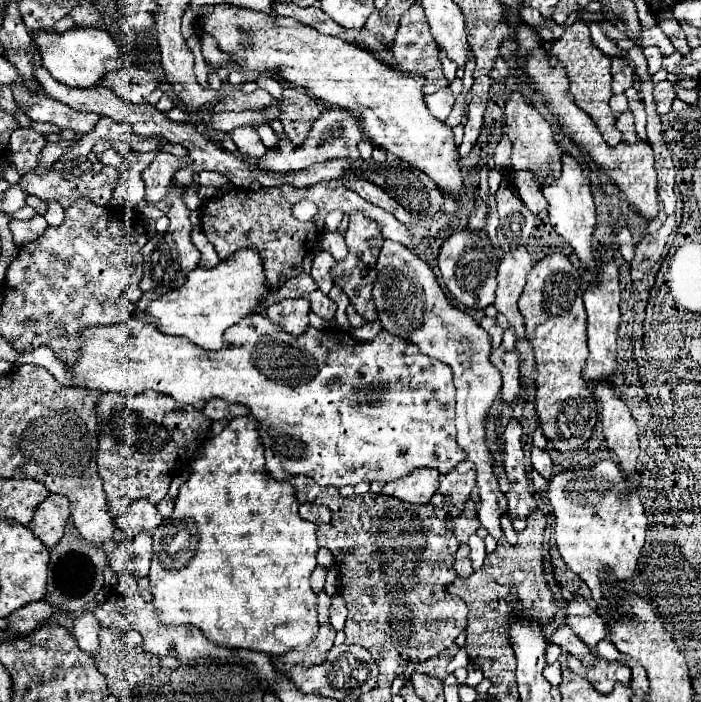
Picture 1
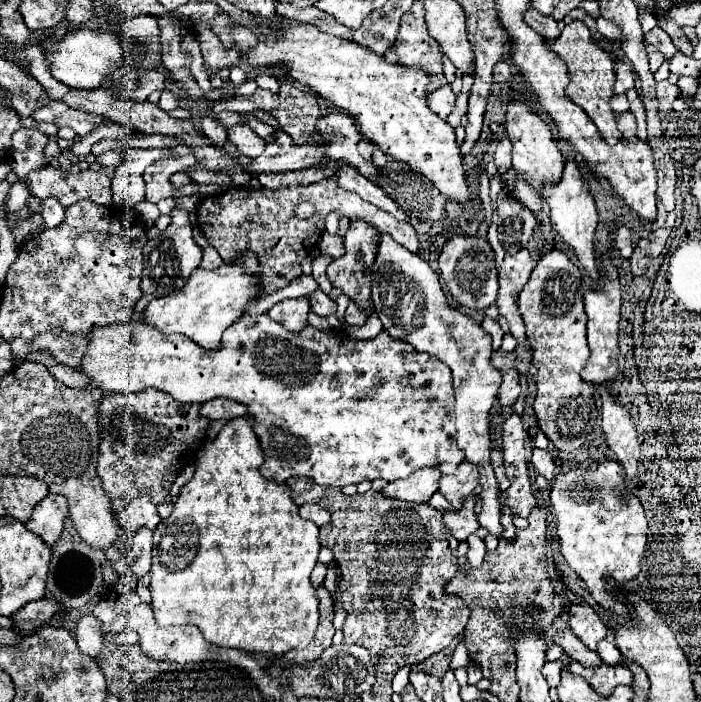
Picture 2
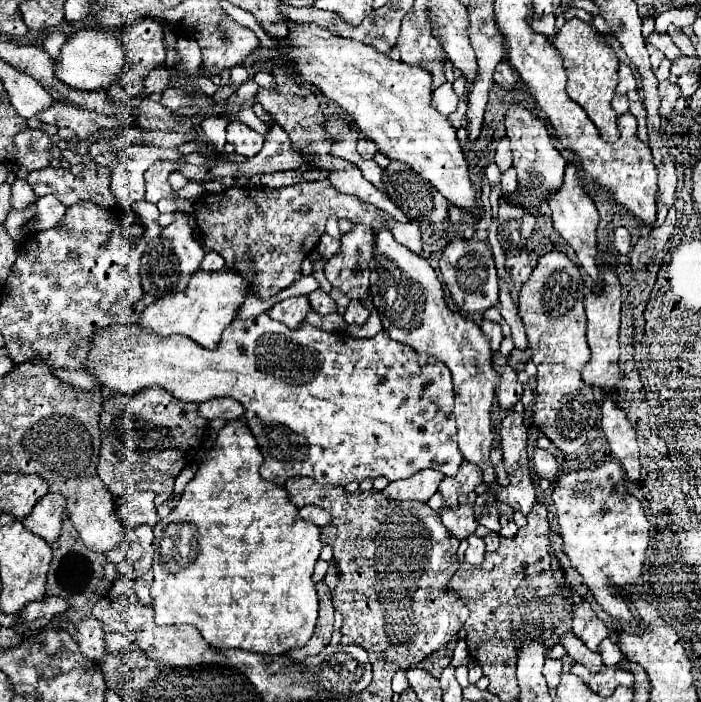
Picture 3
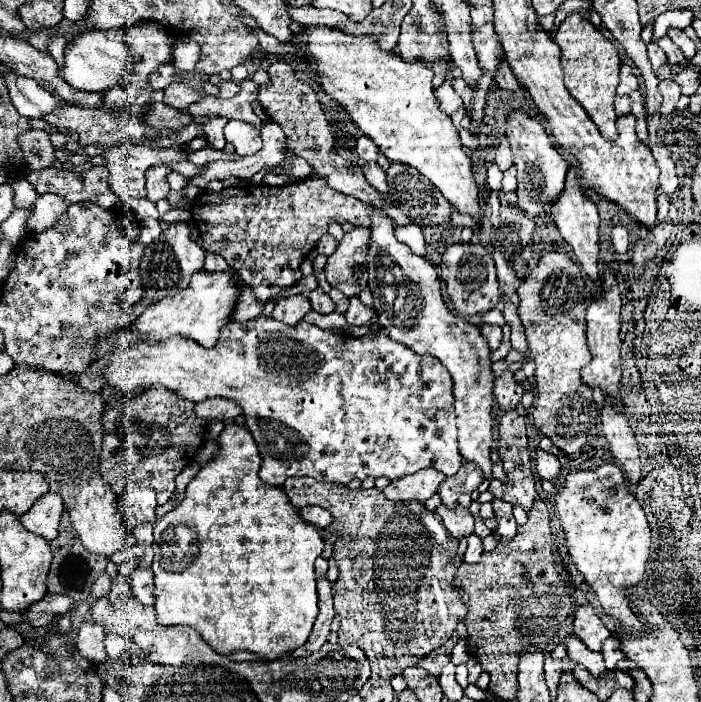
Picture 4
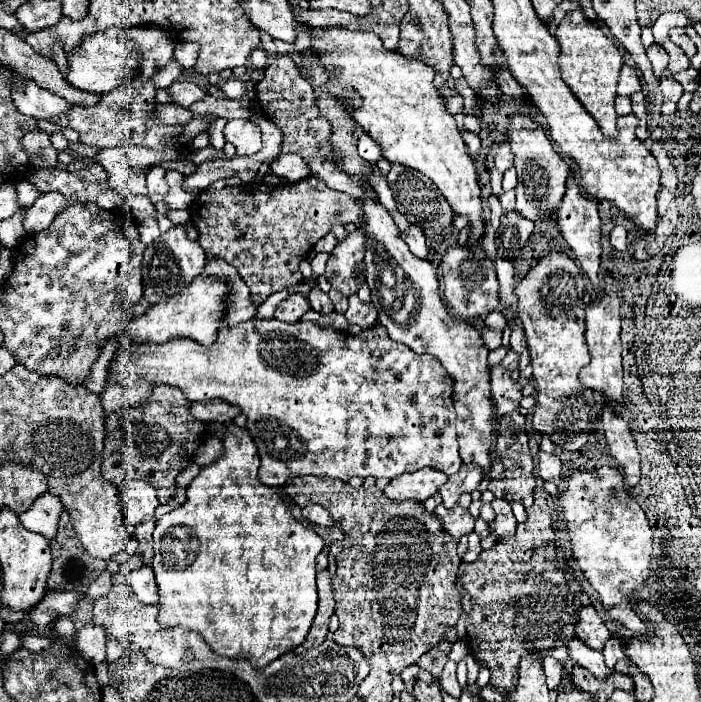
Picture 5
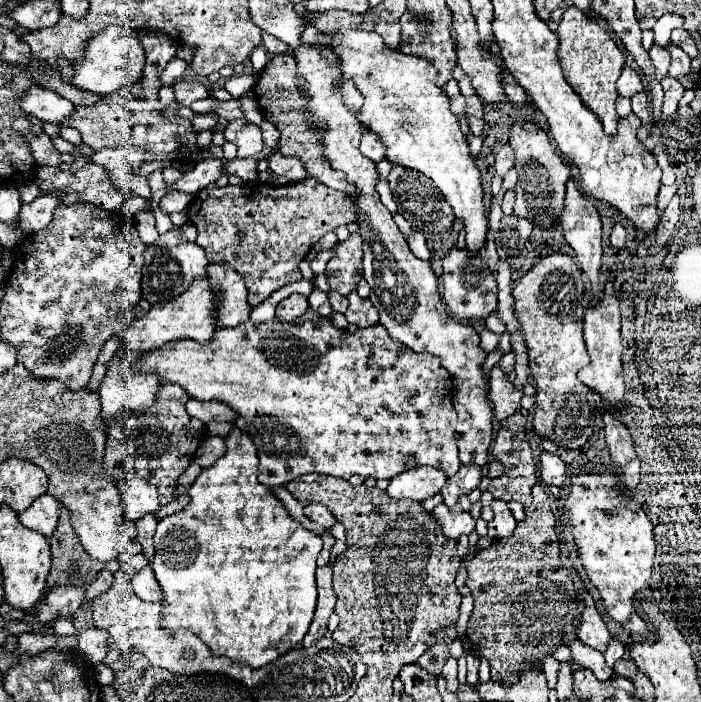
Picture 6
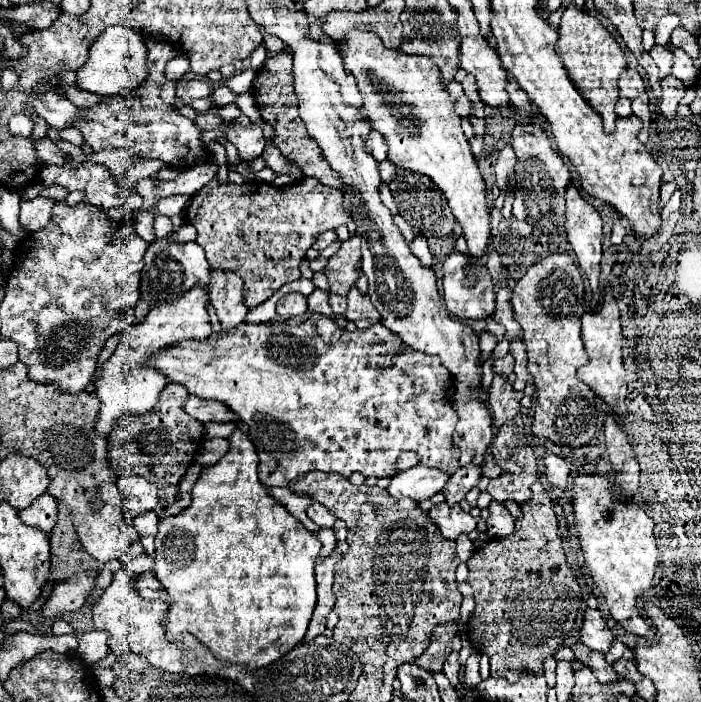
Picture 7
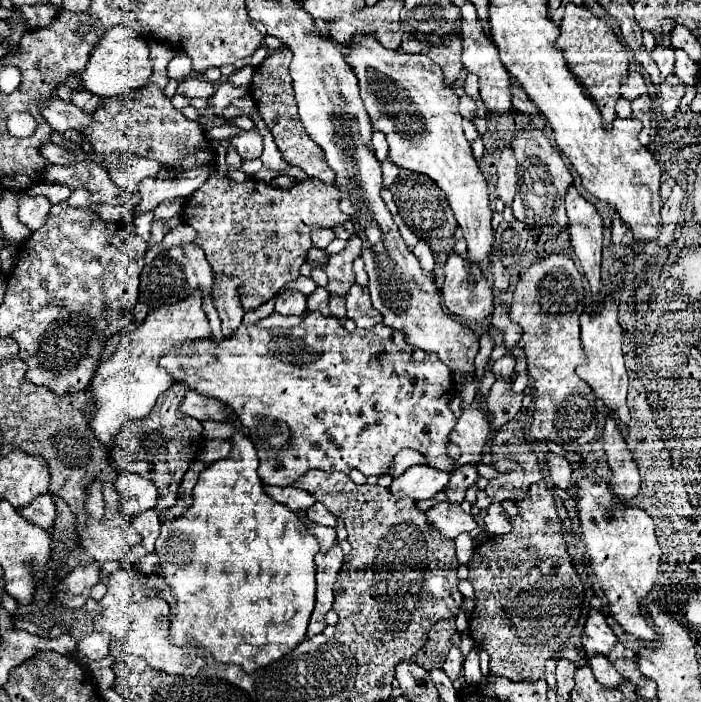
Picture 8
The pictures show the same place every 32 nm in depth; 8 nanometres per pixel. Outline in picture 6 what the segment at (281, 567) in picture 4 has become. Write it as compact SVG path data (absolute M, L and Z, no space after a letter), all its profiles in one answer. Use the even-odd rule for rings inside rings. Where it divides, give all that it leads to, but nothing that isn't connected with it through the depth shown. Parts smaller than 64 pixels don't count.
M234 426L224 440L226 440L226 454L216 464L212 464L208 468L202 468L198 478L188 488L188 496L190 496L188 506L184 506L182 510L178 510L170 516L164 516L162 520L158 520L156 534L154 534L156 556L152 560L152 570L156 574L156 580L158 580L160 588L162 588L162 620L160 620L160 624L166 626L166 630L172 630L172 632L176 628L192 630L194 634L198 634L208 644L208 648L214 652L214 656L226 656L232 662L246 662L252 668L262 668L262 666L274 662L276 658L280 658L282 654L290 652L292 648L296 648L310 628L310 622L312 622L312 616L314 616L314 610L316 610L314 572L316 572L316 556L322 550L322 538L316 536L314 532L306 530L300 522L296 522L288 514L288 510L282 506L282 502L274 496L274 492L268 486L258 482L258 454L256 454L256 446L250 440L250 436L244 430Z

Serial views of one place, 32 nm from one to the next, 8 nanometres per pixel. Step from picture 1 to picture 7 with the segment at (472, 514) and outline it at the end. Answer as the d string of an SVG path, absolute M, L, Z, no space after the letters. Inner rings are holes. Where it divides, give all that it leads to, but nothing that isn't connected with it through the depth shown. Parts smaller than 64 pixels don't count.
M442 502L434 506L428 514L434 520L434 524L442 530L444 538L450 540L456 540L460 534L470 534L476 528L476 520L470 514L466 514L458 504L450 508L446 502Z

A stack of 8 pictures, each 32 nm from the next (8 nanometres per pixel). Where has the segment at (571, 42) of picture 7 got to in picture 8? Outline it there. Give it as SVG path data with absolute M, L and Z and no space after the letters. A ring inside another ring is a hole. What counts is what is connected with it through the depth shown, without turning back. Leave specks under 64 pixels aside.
M568 4L564 18L560 22L560 36L556 46L564 52L564 60L570 68L570 72L580 80L584 86L584 92L594 100L596 108L602 114L604 128L610 130L612 122L616 118L614 106L620 98L620 84L628 74L628 52L612 32L612 28L596 18L588 6L576 6Z

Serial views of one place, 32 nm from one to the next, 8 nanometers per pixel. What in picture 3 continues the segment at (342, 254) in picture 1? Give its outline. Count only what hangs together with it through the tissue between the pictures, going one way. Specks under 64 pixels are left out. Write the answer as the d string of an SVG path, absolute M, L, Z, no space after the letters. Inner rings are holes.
M322 234L320 242L318 242L318 252L326 258L332 258L340 252L340 238L332 238L328 234Z

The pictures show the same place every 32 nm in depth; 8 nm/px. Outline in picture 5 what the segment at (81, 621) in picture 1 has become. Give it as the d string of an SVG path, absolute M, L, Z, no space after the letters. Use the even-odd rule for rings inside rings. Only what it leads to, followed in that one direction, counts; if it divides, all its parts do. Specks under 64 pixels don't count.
M86 624L76 634L76 648L86 662L100 664L106 660L106 632L102 626Z

